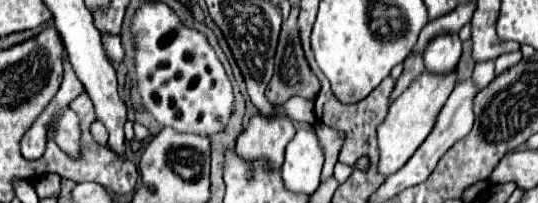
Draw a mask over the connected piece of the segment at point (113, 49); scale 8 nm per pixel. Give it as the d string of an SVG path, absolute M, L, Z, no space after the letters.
M104 34L102 36L102 44L106 48L106 54L110 60L116 60L116 62L122 62L124 60L124 48L122 48L122 42L118 36L108 36Z

